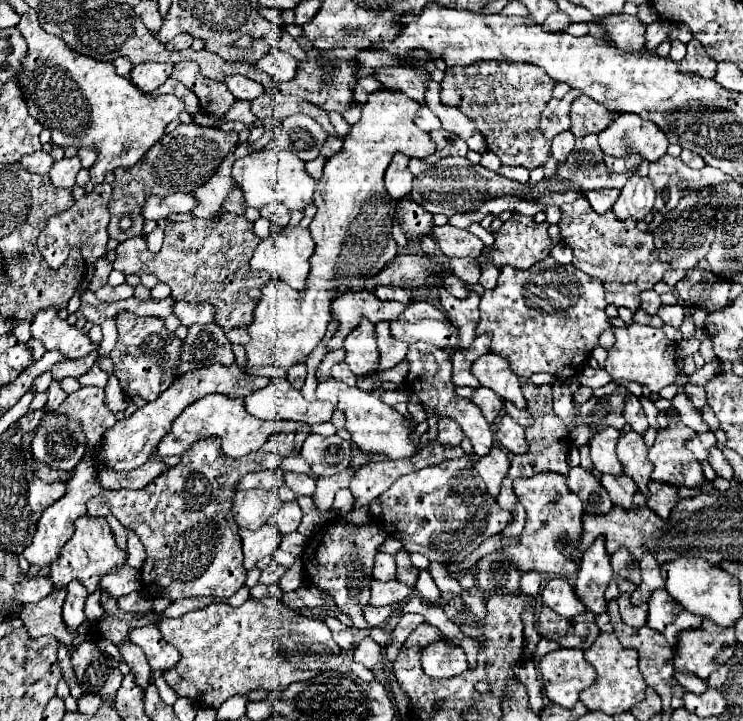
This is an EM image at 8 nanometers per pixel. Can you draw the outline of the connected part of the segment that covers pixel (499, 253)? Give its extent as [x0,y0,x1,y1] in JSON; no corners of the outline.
[475,212,551,270]

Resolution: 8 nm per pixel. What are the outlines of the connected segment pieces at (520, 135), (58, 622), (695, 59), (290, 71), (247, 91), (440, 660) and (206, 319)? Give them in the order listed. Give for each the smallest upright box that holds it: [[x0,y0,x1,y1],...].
[[441,62,555,170],[19,586,89,646],[677,38,717,78],[255,48,299,80],[223,74,263,100],[423,642,469,678],[175,302,215,326]]

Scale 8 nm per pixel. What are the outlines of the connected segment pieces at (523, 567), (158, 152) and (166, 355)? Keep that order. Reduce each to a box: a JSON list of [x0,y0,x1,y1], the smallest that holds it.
[[505,472,583,578],[107,124,237,242],[111,312,181,400]]

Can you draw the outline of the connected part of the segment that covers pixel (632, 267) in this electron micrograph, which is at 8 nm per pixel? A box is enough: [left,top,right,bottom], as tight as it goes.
[557,197,669,312]

